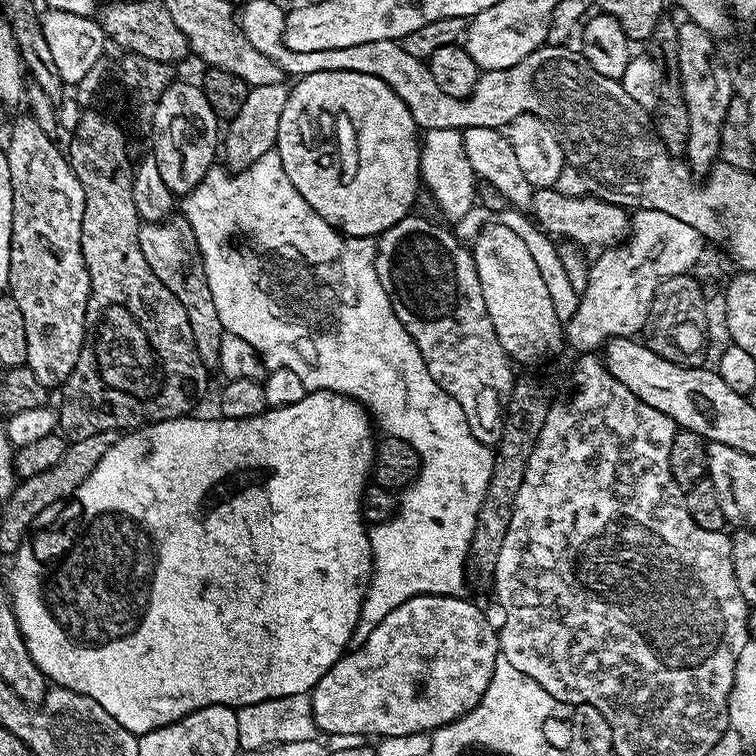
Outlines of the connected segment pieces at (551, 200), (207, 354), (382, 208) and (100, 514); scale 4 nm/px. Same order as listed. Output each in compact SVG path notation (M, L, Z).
M555 186L533 191L530 216L548 236L566 236L567 241L580 246L589 244L590 247L596 248L595 250L607 250L623 245L630 232L629 213L617 204L600 200L591 194L567 197L566 194L560 194Z
M169 218L163 222L141 223L140 249L154 278L162 282L164 292L171 299L182 302L182 310L186 310L186 318L190 318L190 334L194 334L198 358L202 358L209 370L215 369L218 365L218 346L225 330L222 318L218 318L218 306L214 306L214 294L210 294L204 260L200 257L200 247L190 222L183 218Z
M330 70L327 74L301 76L291 85L286 110L282 110L282 118L278 121L274 151L282 158L286 178L290 178L294 190L302 194L304 201L330 227L345 236L378 238L413 211L416 191L422 188L420 142L406 102L402 102L382 78Z
M308 392L302 398L302 402L294 402L294 406L282 406L281 408L268 408L262 414L254 418L242 418L241 420L195 420L195 415L180 416L177 420L163 420L157 424L149 424L148 448L144 445L144 432L133 431L131 434L124 434L117 439L115 444L102 454L98 466L91 474L84 479L82 486L74 490L67 500L59 504L51 504L42 514L38 514L36 525L29 528L27 536L18 546L14 553L16 560L12 564L12 584L10 583L10 599L12 612L16 616L16 622L20 627L20 634L26 644L26 650L30 658L38 666L40 673L53 685L61 688L69 688L78 694L86 694L86 698L94 698L110 718L114 718L126 730L136 733L137 737L145 736L147 732L158 730L167 724L173 724L189 716L192 712L202 710L206 706L218 706L225 704L227 708L240 709L245 704L260 703L263 700L282 698L286 695L302 695L311 693L313 686L338 662L345 652L349 651L348 643L354 634L354 626L358 622L358 614L362 610L364 595L368 593L368 583L372 580L372 551L368 541L368 528L365 525L360 513L360 495L364 492L365 486L370 483L372 462L376 458L377 441L372 440L374 433L374 421L357 400L351 400L337 392Z

